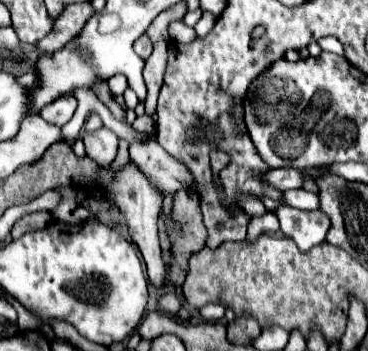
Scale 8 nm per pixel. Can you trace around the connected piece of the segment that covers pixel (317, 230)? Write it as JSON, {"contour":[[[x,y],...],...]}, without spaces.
{"contour":[[[278,205],[274,215],[280,221],[280,231],[294,239],[300,251],[308,251],[322,243],[330,229],[330,219],[324,215],[324,211],[300,211],[290,205]]]}

